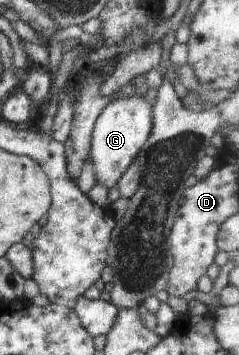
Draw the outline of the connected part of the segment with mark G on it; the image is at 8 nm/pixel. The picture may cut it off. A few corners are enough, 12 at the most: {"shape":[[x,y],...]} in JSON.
{"shape":[[143,95],[113,97],[90,141],[96,183],[108,190],[153,125]]}

